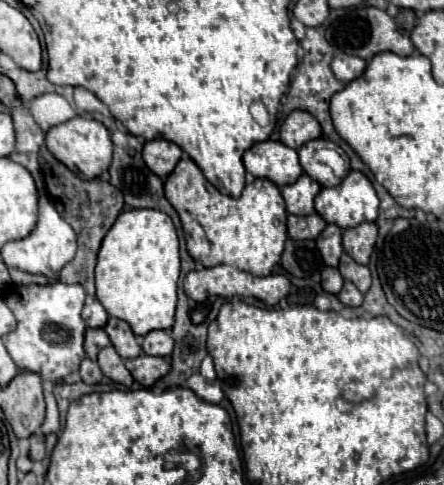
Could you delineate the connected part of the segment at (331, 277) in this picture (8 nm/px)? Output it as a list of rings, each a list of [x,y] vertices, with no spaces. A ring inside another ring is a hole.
[[[324,267],[324,271],[322,271],[322,289],[326,293],[338,295],[342,285],[344,285],[344,277],[340,275],[340,271],[336,267]]]

